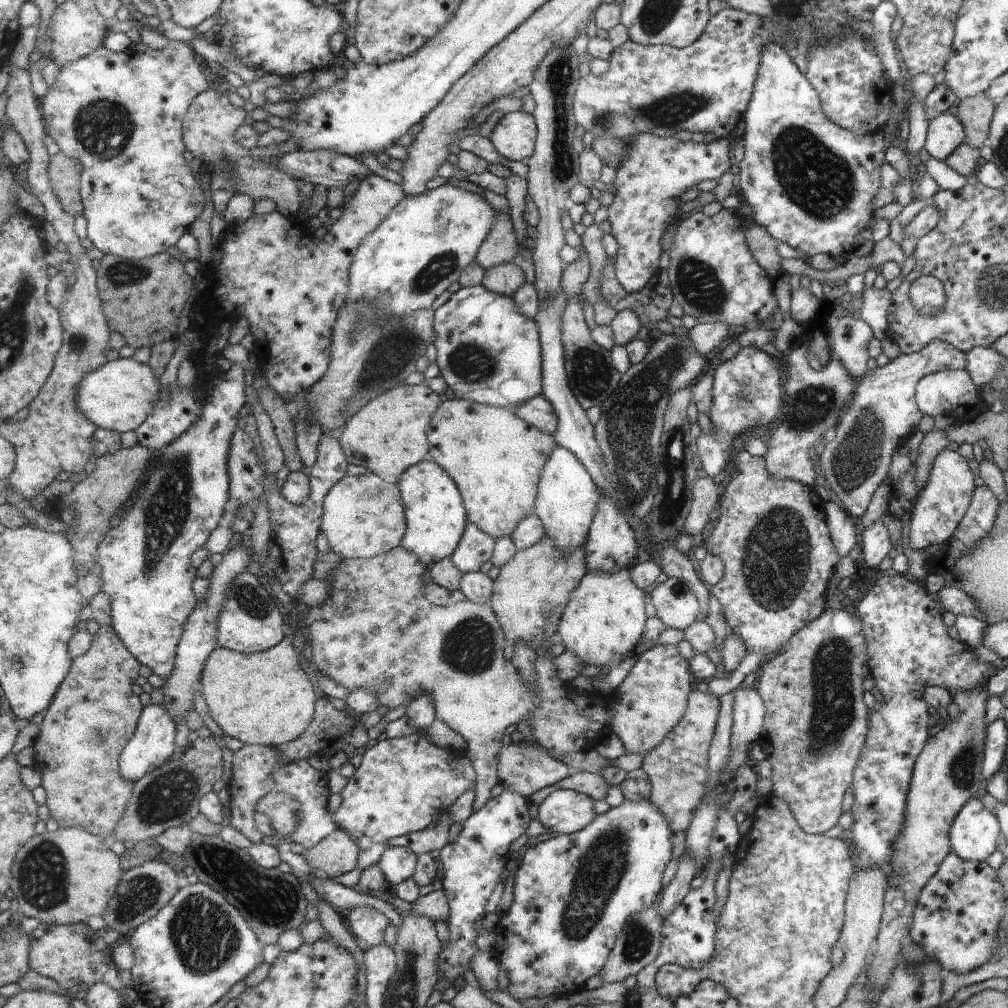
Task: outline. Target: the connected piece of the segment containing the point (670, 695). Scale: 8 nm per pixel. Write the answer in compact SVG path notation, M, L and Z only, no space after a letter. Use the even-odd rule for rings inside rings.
M399 545L397 548L386 552L385 554L371 557L368 559L343 559L334 568L334 571L330 578L327 579L329 582L330 589L328 591L328 597L320 605L312 606L304 610L302 616L302 633L306 638L307 654L314 660L315 666L320 672L325 674L333 682L337 682L341 686L347 688L350 693L359 689L367 689L374 693L379 699L379 702L383 706L387 706L390 710L395 710L399 706L406 707L411 701L414 701L420 695L428 693L431 697L435 697L435 708L436 718L441 722L444 722L452 728L457 734L460 734L467 742L467 755L472 760L475 770L478 772L478 779L476 782L475 800L473 802L473 812L483 808L491 800L491 790L500 784L498 779L498 752L502 750L503 744L501 744L501 738L503 738L503 730L507 730L509 726L517 726L522 723L525 719L532 724L534 728L534 735L539 745L543 746L551 756L557 757L559 754L569 754L570 752L579 752L583 750L593 750L597 744L602 742L602 738L605 738L609 734L615 734L623 741L626 752L631 754L640 754L644 757L649 754L652 750L656 750L658 746L661 746L667 735L678 726L679 722L684 719L688 702L690 699L691 691L694 689L694 679L692 672L690 671L689 661L681 656L679 648L676 645L653 645L647 652L637 660L633 668L629 671L627 676L619 687L613 691L610 695L598 694L592 692L586 694L585 692L579 692L579 690L572 688L569 683L564 683L558 677L557 667L552 661L554 658L541 658L536 660L536 671L538 672L538 684L527 685L526 680L523 680L518 668L514 665L513 660L507 660L503 656L503 649L505 646L514 645L513 640L509 640L504 636L503 628L501 627L501 621L499 620L498 613L491 608L491 605L477 604L475 601L466 599L459 601L455 604L451 604L448 607L440 607L433 604L427 597L425 587L427 586L423 581L423 574L427 572L428 567L423 564L423 561L418 559L416 554L409 552L403 545Z

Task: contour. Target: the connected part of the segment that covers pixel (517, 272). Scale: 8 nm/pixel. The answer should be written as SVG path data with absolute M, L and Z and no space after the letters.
M514 262L486 270L482 285L497 294L513 298L514 294L526 283L526 274Z

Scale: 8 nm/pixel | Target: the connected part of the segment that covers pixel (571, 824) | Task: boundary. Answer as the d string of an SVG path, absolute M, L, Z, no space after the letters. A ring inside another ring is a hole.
M559 789L541 802L538 807L538 817L547 831L555 831L559 835L581 832L599 816L595 812L595 801L591 795L573 789Z

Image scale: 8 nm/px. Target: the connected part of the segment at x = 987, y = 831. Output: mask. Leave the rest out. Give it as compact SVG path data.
M971 797L959 809L948 830L951 853L968 861L984 861L989 854L995 852L997 837L1000 828L997 819L987 811L978 798Z

